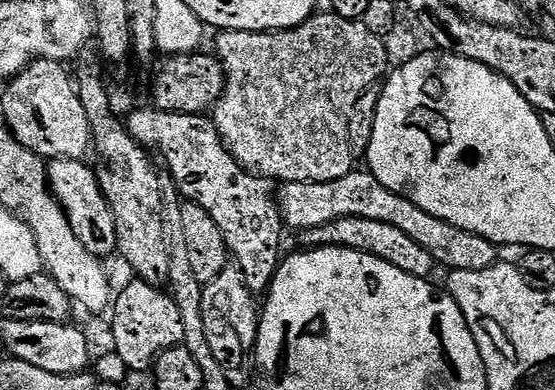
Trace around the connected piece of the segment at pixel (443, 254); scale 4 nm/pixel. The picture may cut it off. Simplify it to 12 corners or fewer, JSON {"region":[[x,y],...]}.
{"region":[[372,172],[287,182],[289,230],[378,219],[445,270],[486,271],[497,246],[382,187]]}

